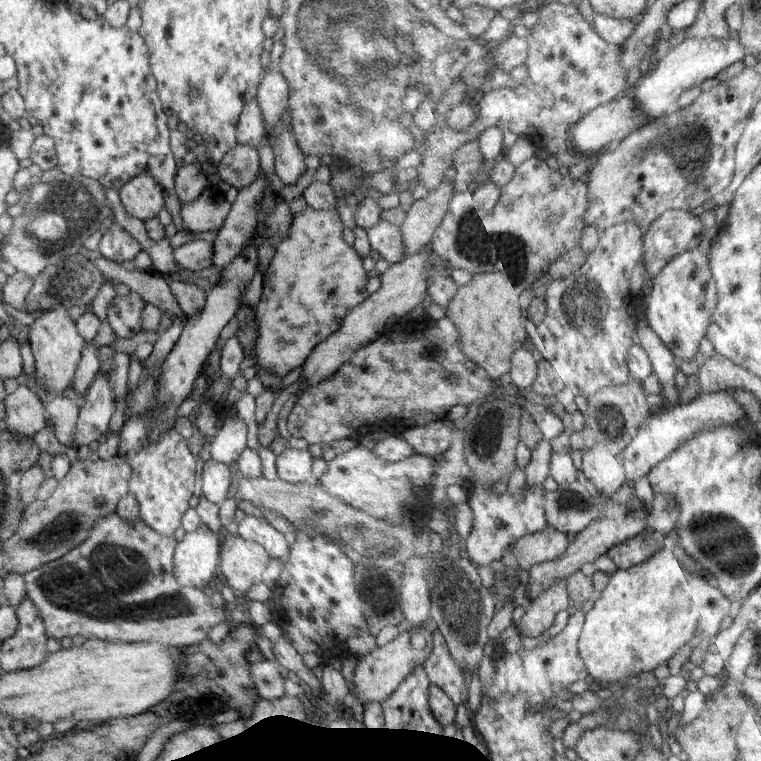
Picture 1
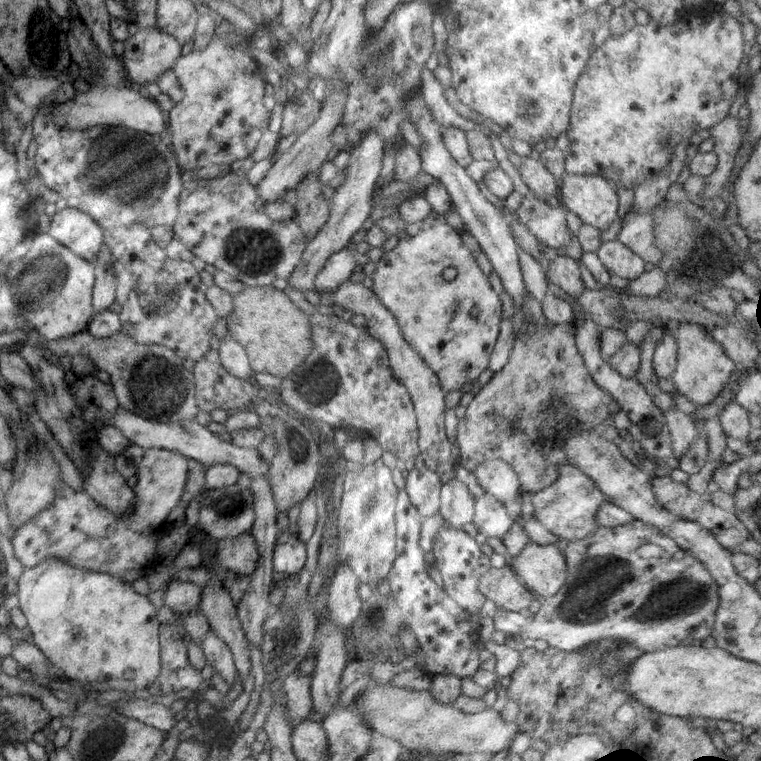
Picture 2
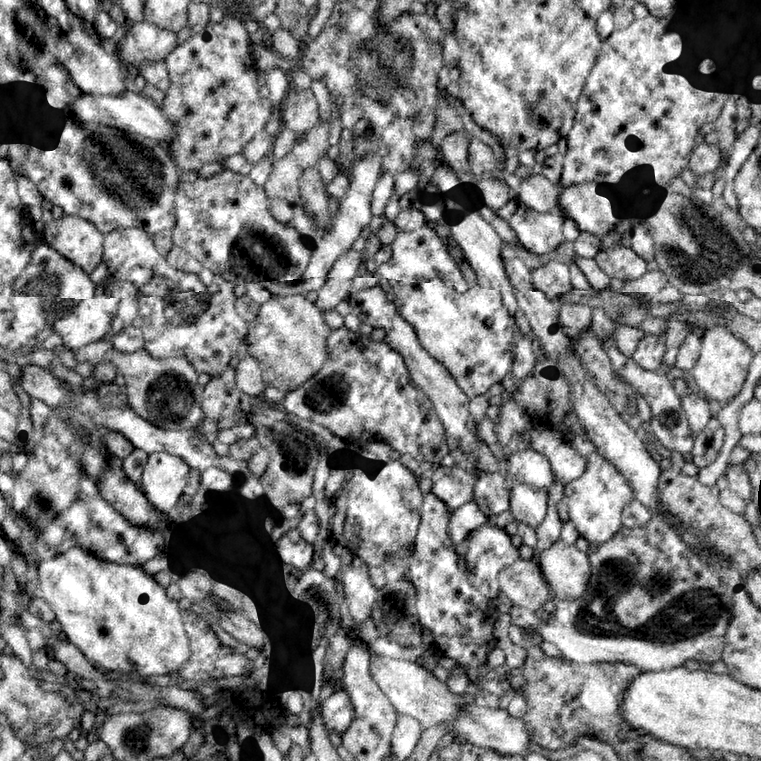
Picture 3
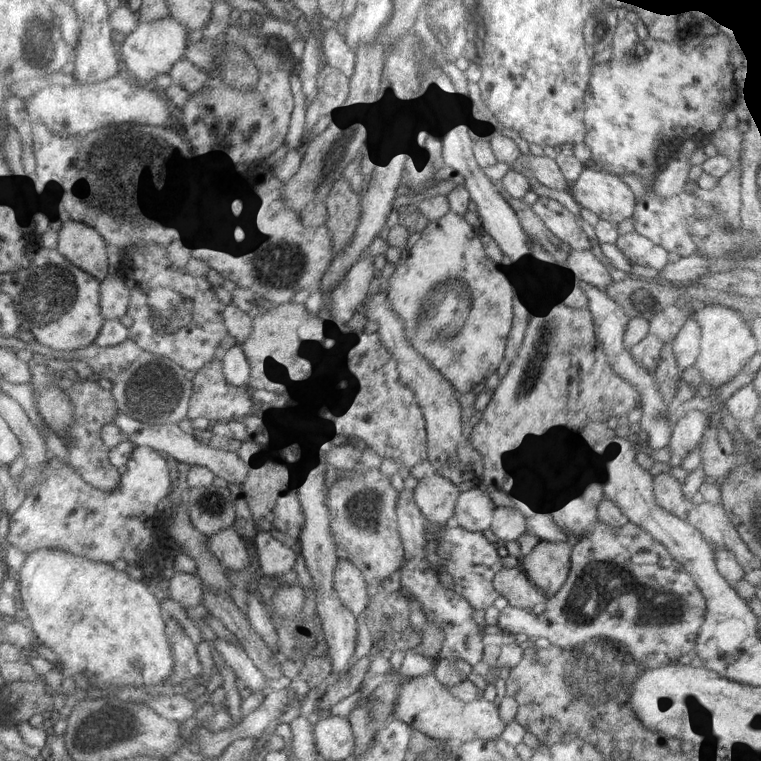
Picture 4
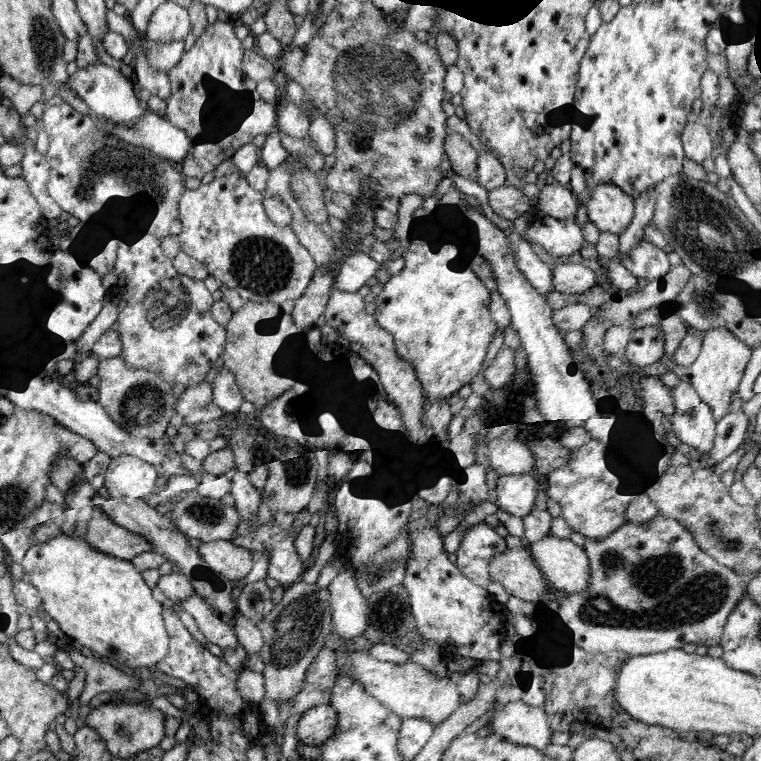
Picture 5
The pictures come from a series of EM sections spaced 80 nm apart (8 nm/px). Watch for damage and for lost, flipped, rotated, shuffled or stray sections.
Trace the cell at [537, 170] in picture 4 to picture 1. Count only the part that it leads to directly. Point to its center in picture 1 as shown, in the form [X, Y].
[190, 180]

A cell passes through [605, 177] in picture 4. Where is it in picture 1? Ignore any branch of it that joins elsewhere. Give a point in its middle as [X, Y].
[142, 197]

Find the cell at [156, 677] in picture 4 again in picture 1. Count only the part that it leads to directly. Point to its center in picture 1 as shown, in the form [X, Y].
[641, 618]

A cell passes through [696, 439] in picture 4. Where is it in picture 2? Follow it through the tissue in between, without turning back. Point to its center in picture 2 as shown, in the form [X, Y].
[683, 429]

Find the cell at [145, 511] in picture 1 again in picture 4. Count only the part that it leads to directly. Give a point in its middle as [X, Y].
[576, 508]

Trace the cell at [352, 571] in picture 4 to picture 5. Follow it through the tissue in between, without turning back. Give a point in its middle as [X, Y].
[349, 608]

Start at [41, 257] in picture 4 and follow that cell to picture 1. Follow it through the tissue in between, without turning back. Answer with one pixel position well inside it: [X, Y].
[680, 299]

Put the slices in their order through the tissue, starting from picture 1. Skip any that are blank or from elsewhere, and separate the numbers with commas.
1, 5, 3, 2, 4

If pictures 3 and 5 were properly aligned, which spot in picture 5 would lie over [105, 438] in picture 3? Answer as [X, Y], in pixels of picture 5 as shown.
[69, 442]

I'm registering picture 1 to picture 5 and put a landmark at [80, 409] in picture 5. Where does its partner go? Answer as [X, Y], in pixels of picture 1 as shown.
[665, 433]

